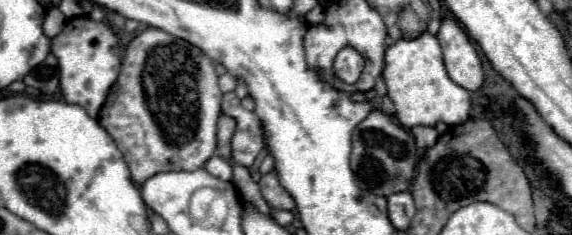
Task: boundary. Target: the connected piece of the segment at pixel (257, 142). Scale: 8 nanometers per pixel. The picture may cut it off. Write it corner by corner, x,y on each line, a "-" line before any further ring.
234,92
224,94
222,114
232,116
236,120
236,132
232,136
232,160
240,166
250,168
264,148
264,136
258,116
254,112
244,110

